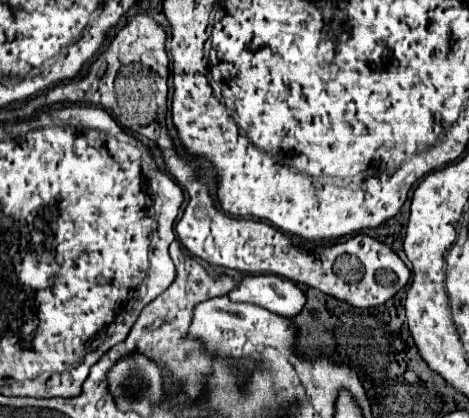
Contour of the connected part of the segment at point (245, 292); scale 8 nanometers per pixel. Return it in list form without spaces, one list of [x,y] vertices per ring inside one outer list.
[[[242,276],[228,292],[232,302],[250,302],[280,316],[294,316],[302,310],[306,298],[290,280],[278,276]]]

